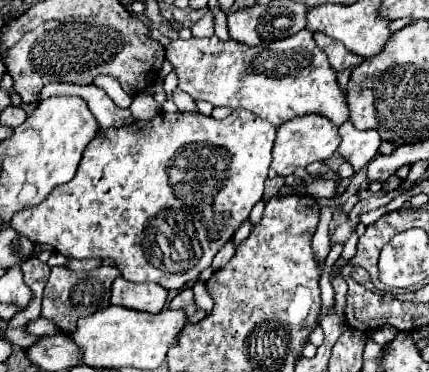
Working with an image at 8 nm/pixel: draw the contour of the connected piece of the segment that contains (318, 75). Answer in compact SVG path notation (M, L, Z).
M301 30L283 40L273 40L269 44L257 44L257 46L247 46L233 38L223 42L217 36L191 38L191 40L179 38L179 40L171 40L169 46L165 48L165 52L167 52L167 60L177 70L179 88L183 92L187 92L195 102L207 100L213 106L229 106L231 110L245 108L245 110L253 112L255 116L261 116L263 120L271 122L275 128L297 116L305 116L305 114L325 116L335 126L341 126L349 118L347 100L337 84L337 76L335 76L333 68L329 66L325 52L321 52L321 48L317 48L313 34L309 34L307 30Z

